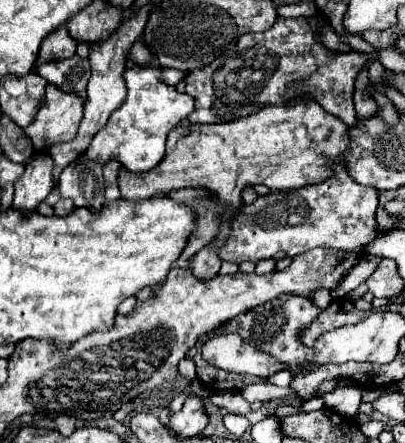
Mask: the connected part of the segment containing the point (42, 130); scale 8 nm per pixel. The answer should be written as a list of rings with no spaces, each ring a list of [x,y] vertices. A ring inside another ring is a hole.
[[[47,85],[43,105],[33,125],[25,129],[25,133],[33,141],[35,151],[41,151],[55,143],[71,141],[77,133],[81,113],[83,113],[83,101],[77,101],[77,97],[61,93],[61,89],[53,85]]]

